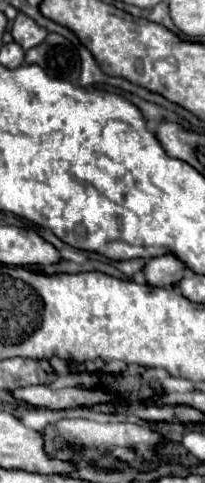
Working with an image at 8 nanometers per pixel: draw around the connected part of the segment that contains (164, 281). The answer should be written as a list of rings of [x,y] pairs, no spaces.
[[[173,254],[149,258],[143,266],[147,284],[163,286],[163,288],[167,288],[169,284],[175,286],[183,278],[185,272],[187,272],[187,266],[181,260],[177,260]]]

